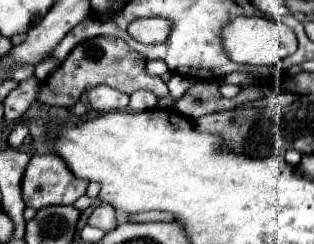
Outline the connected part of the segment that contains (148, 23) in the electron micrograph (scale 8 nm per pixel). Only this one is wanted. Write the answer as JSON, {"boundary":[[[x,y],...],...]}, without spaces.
{"boundary":[[[142,17],[128,25],[128,33],[140,43],[162,43],[168,39],[172,23],[164,17]]]}

